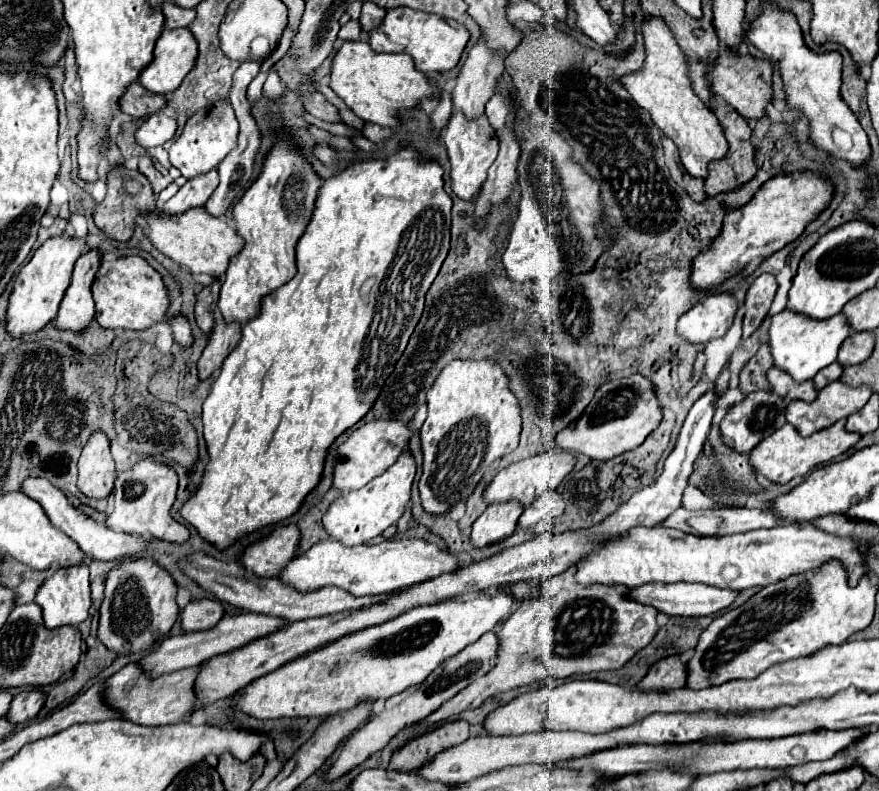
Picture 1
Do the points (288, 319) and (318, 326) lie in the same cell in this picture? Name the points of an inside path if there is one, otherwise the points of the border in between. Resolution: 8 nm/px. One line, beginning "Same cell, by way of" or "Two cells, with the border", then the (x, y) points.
Same cell, by way of (303, 321)

